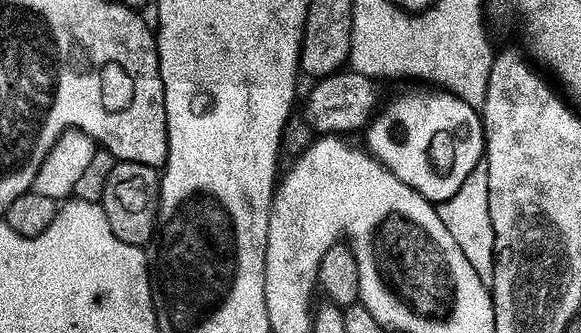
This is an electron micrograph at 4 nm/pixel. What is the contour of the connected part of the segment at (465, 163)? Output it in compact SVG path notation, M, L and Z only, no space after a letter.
M448 90L432 91L436 92L404 92L394 97L368 121L363 136L370 155L389 168L398 182L406 182L406 186L422 194L422 198L439 202L458 194L462 182L466 182L469 174L481 163L484 155L484 122L481 113L477 109L475 112L462 97L451 96Z

